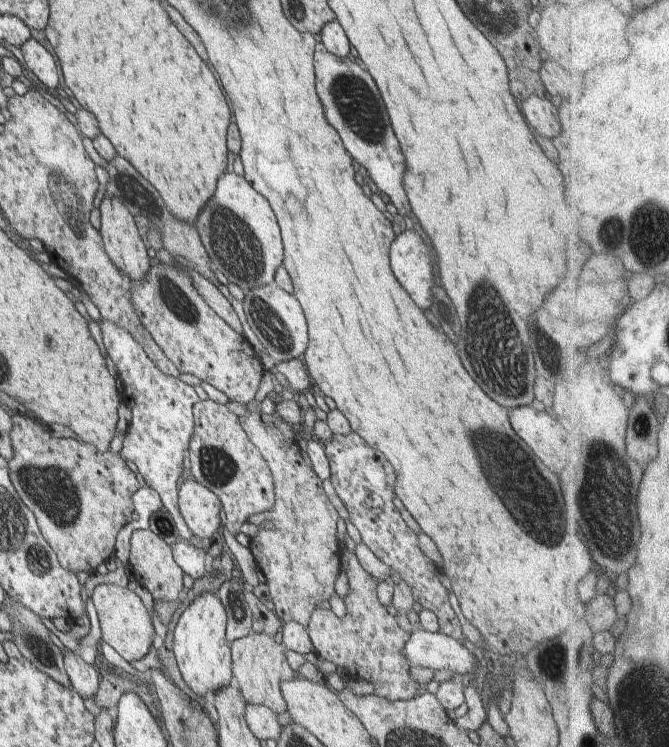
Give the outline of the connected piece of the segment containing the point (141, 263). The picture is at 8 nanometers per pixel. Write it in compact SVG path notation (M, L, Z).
M104 195L100 205L101 228L99 233L103 238L103 243L108 256L130 280L137 281L141 279L151 267L153 261L146 253L146 246L138 233L134 216L126 209L124 203L114 195Z

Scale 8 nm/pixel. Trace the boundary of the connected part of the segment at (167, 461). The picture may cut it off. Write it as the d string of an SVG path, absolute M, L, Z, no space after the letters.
M103 320L99 323L103 332L103 341L107 355L118 368L122 378L124 392L123 400L132 409L131 420L123 447L118 453L140 476L144 478L146 487L153 488L162 499L163 506L173 518L179 537L189 541L194 535L182 518L178 506L178 487L187 475L184 468L184 457L189 450L189 444L195 431L195 416L193 406L200 401L194 387L184 383L178 377L162 374L152 362L144 348L132 338L126 328Z

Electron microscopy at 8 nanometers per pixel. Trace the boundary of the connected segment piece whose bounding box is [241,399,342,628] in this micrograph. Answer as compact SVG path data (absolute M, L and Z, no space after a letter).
M255 399L245 407L251 414L241 419L243 428L266 459L273 472L275 486L273 509L258 514L256 518L254 515L248 518L250 524L260 526L260 532L250 537L256 544L250 544L248 548L262 572L268 564L280 564L266 580L272 600L276 600L274 606L278 619L282 624L296 622L307 628L316 606L324 600L329 601L335 594L335 580L341 573L342 552L336 536L338 512L322 487L323 480L302 457L292 426L278 418L277 414L262 414L261 402Z

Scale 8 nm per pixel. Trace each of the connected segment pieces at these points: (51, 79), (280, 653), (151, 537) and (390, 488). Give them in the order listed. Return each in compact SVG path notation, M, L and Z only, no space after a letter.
M28 39L20 48L24 66L48 88L56 88L60 82L58 63L48 50L35 39Z
M253 632L231 643L233 683L247 703L268 707L277 715L287 711L286 700L282 697L281 684L286 679L295 678L297 673L290 668L286 660L286 654L284 654L286 650L282 643L278 644L274 640L274 637L262 633Z
M137 529L132 532L132 538L130 538L129 569L132 572L132 576L135 576L138 584L148 589L154 600L174 602L174 600L178 599L178 594L184 588L184 573L173 558L173 548L166 544L160 536L152 532L152 530Z
M356 431L347 435L333 434L331 440L320 439L330 463L331 477L336 494L348 510L352 524L360 531L362 543L384 565L396 570L422 609L431 611L438 617L440 633L460 640L464 644L461 624L448 599L448 590L438 578L439 569L422 553L418 546L418 536L411 530L394 505L396 473L383 452L365 442Z

